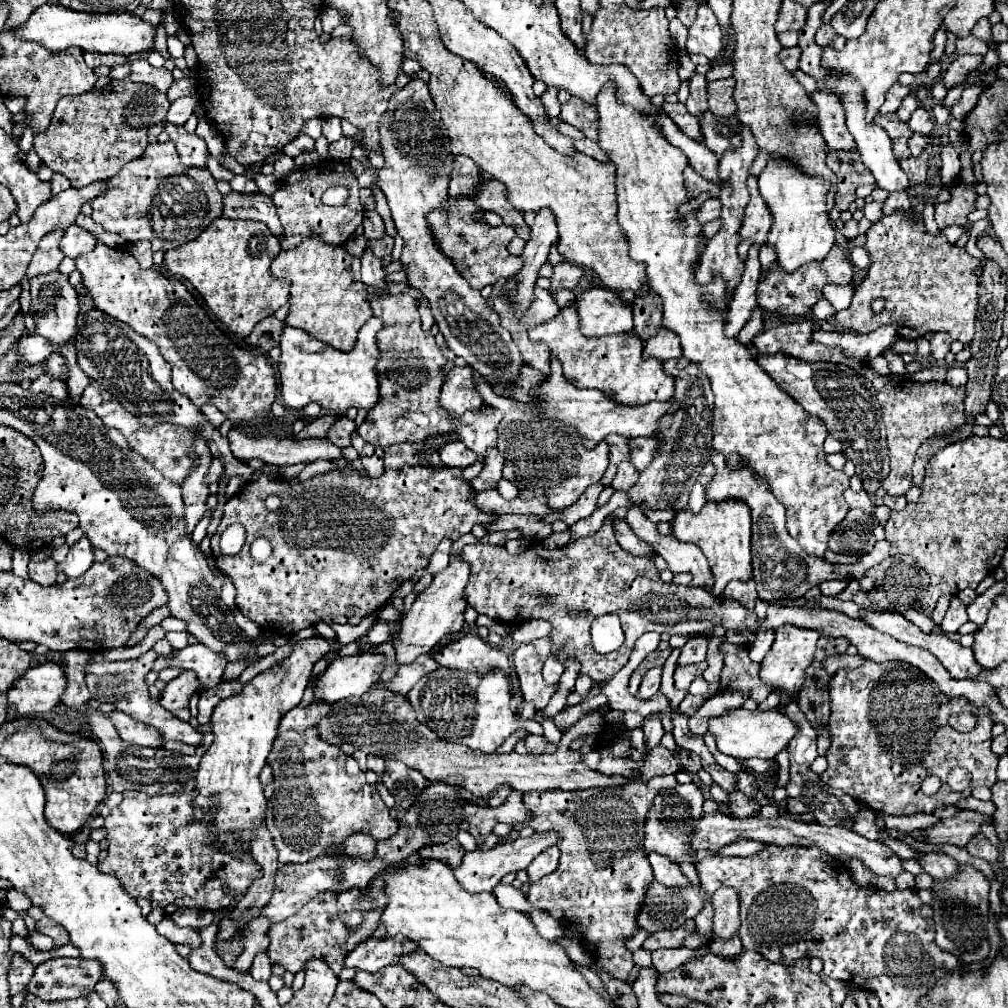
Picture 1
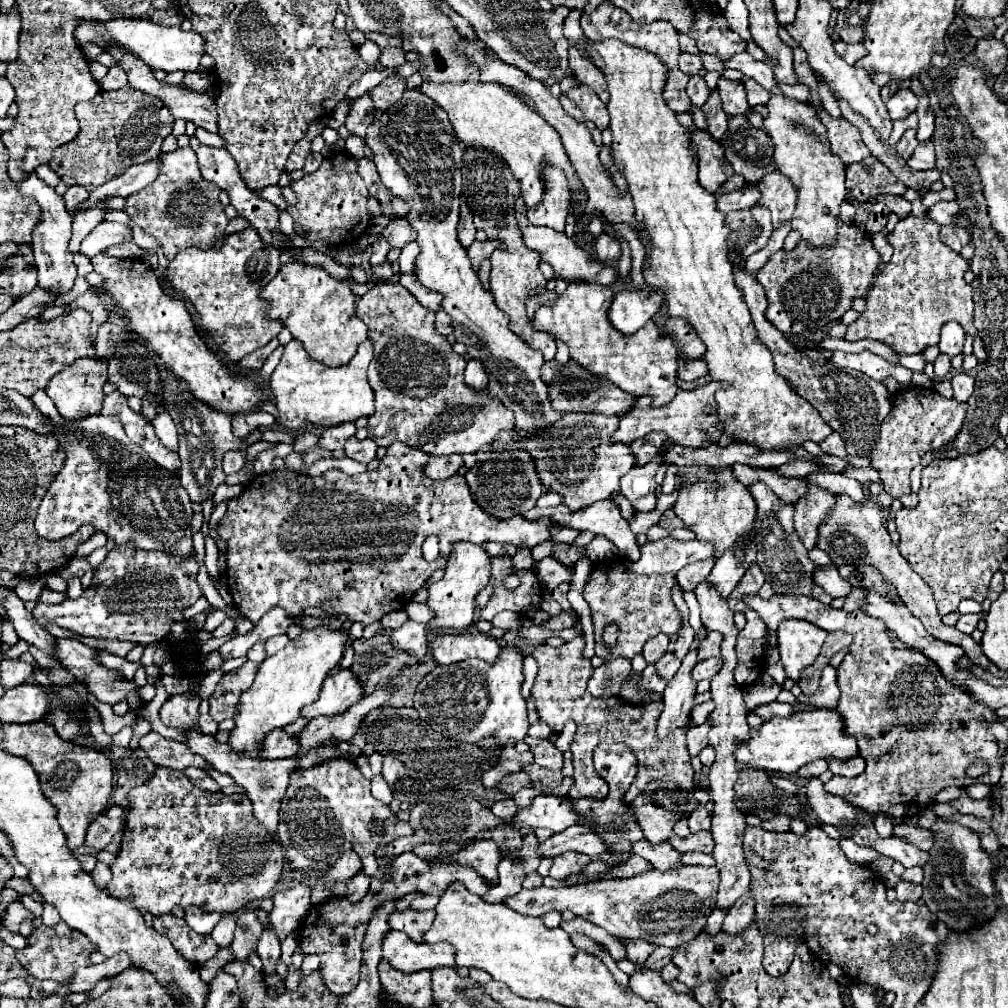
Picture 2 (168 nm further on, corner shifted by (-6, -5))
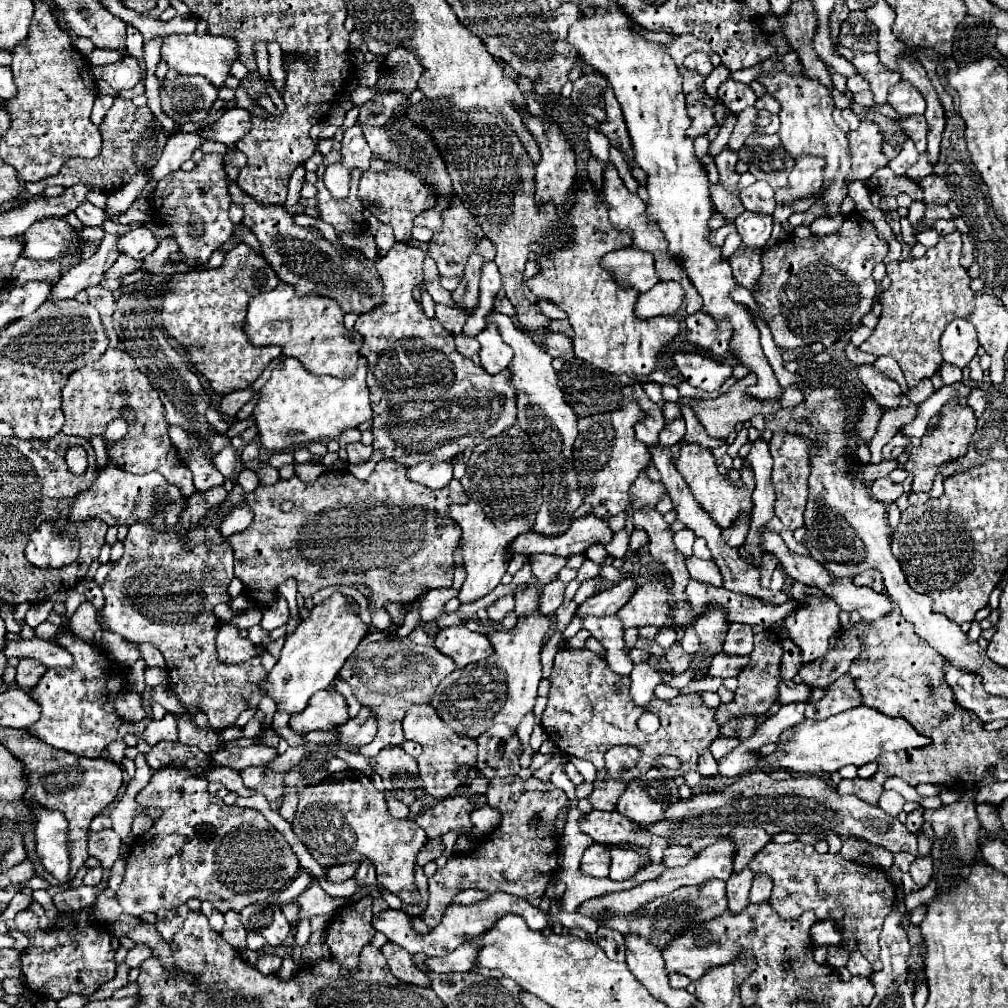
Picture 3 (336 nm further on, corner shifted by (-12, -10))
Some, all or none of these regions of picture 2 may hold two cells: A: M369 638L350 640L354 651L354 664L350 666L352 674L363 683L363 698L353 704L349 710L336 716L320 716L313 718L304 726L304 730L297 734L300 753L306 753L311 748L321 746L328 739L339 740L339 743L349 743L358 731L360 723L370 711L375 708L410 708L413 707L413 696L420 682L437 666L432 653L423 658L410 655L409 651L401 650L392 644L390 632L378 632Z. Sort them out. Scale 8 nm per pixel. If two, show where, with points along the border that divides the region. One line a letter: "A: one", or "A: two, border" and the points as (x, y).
A: two, border (364, 695), (372, 693), (381, 686), (388, 686), (390, 688), (390, 696), (378, 707)

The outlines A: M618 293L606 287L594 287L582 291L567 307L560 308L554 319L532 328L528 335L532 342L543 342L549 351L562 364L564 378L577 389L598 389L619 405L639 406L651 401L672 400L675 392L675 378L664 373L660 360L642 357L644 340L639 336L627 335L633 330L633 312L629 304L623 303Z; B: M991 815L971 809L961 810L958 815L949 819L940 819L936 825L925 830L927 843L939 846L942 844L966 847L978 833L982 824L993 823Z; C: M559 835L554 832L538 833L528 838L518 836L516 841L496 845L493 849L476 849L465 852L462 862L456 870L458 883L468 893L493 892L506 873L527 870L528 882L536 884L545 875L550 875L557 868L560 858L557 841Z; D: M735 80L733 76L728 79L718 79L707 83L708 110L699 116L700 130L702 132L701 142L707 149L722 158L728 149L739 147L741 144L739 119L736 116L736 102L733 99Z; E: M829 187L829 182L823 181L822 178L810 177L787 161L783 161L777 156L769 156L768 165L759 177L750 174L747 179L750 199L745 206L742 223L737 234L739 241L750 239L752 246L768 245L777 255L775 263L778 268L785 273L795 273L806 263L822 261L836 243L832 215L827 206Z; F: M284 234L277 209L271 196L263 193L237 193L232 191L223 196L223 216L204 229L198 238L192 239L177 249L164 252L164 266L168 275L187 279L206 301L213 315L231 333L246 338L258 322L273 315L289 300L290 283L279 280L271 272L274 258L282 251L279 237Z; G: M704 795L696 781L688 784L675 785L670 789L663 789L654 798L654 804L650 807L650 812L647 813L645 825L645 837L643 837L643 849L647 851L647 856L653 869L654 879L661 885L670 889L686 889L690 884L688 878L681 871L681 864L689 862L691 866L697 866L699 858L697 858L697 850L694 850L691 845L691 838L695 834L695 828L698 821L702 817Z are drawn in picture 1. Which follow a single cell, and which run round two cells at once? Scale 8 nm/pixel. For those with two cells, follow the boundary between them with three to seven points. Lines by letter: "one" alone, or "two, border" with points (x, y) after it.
A: two, border (575, 302), (574, 307), (579, 330), (586, 336), (625, 333)
B: one
C: two, border (556, 845), (552, 844), (545, 848), (527, 866), (527, 869)
D: two, border (708, 110), (718, 116), (734, 117)
E: two, border (757, 177), (756, 182), (759, 194), (771, 215), (771, 224), (766, 233), (765, 243)
F: two, border (222, 216), (232, 219), (260, 221), (278, 238)
G: two, border (647, 853), (656, 852), (668, 857), (679, 867)

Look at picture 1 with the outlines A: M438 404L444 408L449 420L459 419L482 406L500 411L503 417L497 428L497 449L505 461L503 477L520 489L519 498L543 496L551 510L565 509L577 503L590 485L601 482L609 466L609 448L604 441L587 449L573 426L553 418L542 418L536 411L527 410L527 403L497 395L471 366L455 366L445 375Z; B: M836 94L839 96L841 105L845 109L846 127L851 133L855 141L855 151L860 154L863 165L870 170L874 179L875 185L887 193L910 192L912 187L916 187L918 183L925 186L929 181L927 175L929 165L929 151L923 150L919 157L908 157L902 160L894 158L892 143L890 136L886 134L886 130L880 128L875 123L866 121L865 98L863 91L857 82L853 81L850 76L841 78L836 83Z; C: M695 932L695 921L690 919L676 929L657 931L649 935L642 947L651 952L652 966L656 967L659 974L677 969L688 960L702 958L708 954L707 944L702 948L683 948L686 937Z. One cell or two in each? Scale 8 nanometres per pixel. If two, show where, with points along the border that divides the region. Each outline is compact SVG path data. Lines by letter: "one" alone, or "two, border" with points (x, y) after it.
A: two, border (472, 368), (470, 372), (474, 381), (473, 387), (484, 405)
B: two, border (899, 160), (899, 166), (912, 186)
C: two, border (682, 947), (658, 948), (651, 952)

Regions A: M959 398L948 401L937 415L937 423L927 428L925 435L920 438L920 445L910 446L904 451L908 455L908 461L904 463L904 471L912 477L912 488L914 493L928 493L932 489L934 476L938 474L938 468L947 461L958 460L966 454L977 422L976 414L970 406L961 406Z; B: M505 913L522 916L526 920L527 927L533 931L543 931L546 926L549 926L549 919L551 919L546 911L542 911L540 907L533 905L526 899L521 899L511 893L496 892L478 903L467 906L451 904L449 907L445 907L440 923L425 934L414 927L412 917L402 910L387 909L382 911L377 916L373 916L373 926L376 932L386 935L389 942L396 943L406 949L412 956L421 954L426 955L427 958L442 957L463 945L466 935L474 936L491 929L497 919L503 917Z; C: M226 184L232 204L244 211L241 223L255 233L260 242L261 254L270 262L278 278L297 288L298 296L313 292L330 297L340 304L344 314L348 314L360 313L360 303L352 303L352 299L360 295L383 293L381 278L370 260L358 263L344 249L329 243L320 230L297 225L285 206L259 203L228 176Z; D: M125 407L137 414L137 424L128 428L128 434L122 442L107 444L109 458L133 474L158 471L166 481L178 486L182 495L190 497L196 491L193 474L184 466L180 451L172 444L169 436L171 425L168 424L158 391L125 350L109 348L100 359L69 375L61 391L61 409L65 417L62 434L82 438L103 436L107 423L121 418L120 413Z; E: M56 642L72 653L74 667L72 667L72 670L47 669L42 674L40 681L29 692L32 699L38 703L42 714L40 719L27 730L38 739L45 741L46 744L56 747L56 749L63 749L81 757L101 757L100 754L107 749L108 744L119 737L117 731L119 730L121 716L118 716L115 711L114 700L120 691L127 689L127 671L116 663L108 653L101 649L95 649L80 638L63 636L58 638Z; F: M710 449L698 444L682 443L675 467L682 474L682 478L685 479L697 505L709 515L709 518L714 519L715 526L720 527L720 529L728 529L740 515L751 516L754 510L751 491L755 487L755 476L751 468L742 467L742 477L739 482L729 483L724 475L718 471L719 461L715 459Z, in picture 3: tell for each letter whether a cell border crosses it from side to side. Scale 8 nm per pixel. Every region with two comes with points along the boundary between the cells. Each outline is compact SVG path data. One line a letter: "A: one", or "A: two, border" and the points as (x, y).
A: one
B: one
C: one
D: one
E: one
F: one

